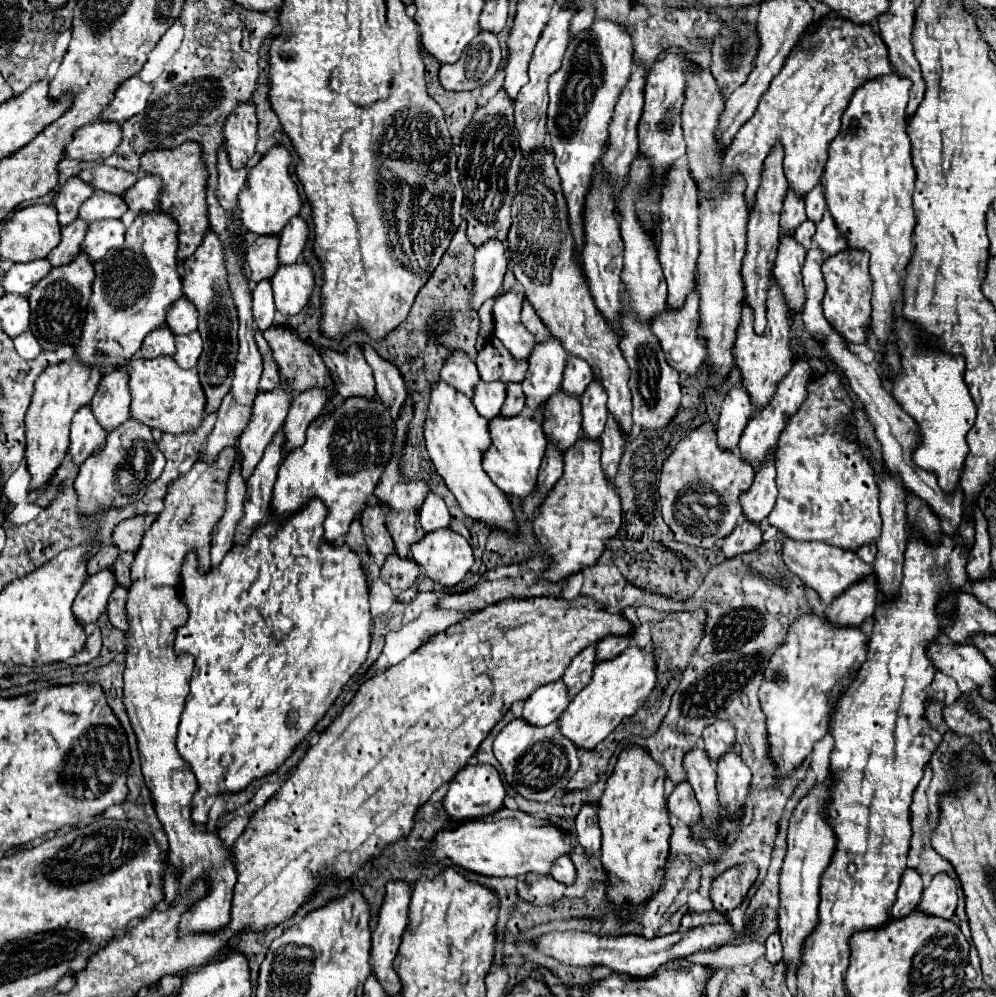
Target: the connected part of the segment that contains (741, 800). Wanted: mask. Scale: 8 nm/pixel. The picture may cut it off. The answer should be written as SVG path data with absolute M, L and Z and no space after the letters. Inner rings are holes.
M737 746L729 748L717 762L717 790L719 802L725 806L731 816L739 806L745 804L745 796L751 782L751 770L743 762Z

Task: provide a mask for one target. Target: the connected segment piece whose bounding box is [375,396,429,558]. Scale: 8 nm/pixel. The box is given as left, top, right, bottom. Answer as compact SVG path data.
M407 396L405 404L401 406L401 414L395 422L395 430L399 430L399 440L397 440L397 448L395 448L395 456L391 458L391 464L387 466L387 472L383 472L381 480L379 480L379 488L375 488L375 496L383 502L383 504L389 504L393 514L387 518L387 526L389 526L389 532L395 540L395 552L403 558L409 556L411 552L411 544L415 540L421 540L425 534L423 534L423 528L419 528L419 508L429 492L429 484L425 480L409 480L409 482L401 482L403 474L401 474L401 456L403 456L403 448L405 448L405 440L407 440L407 430L409 430L409 422L413 418L413 400L411 396Z

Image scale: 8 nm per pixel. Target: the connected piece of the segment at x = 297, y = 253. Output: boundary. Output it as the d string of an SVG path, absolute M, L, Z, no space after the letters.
M295 216L291 224L283 228L279 234L281 246L279 246L279 262L281 264L293 264L301 258L305 244L309 240L309 226L301 216Z

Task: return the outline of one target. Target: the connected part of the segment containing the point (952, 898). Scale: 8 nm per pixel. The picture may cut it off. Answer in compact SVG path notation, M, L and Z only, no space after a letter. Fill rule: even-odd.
M941 872L941 874L933 876L931 884L923 890L919 908L923 912L933 914L933 916L953 918L957 900L959 900L959 896L957 896L957 882L955 882L955 878L951 878L949 874Z

